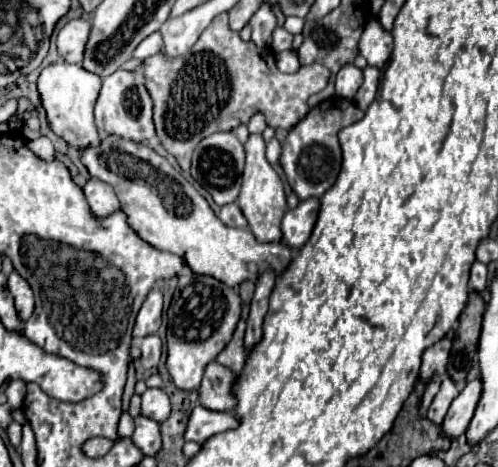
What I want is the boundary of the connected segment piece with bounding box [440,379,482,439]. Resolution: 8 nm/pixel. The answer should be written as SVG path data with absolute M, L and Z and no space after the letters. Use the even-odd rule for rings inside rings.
M474 379L474 381L466 383L462 393L452 401L452 405L444 417L444 423L440 425L442 433L446 437L456 439L466 431L466 427L474 415L474 409L478 405L480 393L482 393L482 383L480 383L480 379Z

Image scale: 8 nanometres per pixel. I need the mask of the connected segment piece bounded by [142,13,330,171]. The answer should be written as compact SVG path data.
M220 13L214 17L214 21L202 31L200 39L194 43L194 47L184 53L182 57L166 57L166 53L156 53L142 61L142 73L144 73L144 85L154 101L154 125L156 135L162 143L162 147L176 157L178 165L188 171L190 169L190 157L194 147L208 135L216 131L232 131L240 123L248 123L250 117L258 111L266 115L266 123L274 129L292 129L300 119L308 113L308 97L322 91L328 83L330 71L324 65L308 65L300 67L298 73L286 75L276 67L274 53L270 49L258 49L252 41L242 41L236 31L230 31L228 27L228 13Z

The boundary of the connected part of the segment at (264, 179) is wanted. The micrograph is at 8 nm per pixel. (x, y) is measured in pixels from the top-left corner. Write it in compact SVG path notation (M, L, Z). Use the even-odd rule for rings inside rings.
M250 135L248 141L244 143L244 149L246 149L246 167L242 173L242 189L240 189L238 205L250 223L250 231L254 233L254 237L260 243L280 241L280 237L282 237L280 221L286 211L286 195L284 195L282 181L280 181L278 173L272 169L272 165L266 161L266 155L264 155L266 143L264 143L262 135Z

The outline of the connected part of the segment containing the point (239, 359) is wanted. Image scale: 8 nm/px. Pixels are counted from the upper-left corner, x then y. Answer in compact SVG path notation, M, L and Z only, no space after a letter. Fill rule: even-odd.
M240 319L230 343L216 357L216 361L222 363L224 367L228 367L232 373L238 373L244 367L244 359L246 359L246 353L244 353L244 329L246 329L246 323L244 323L244 319Z

